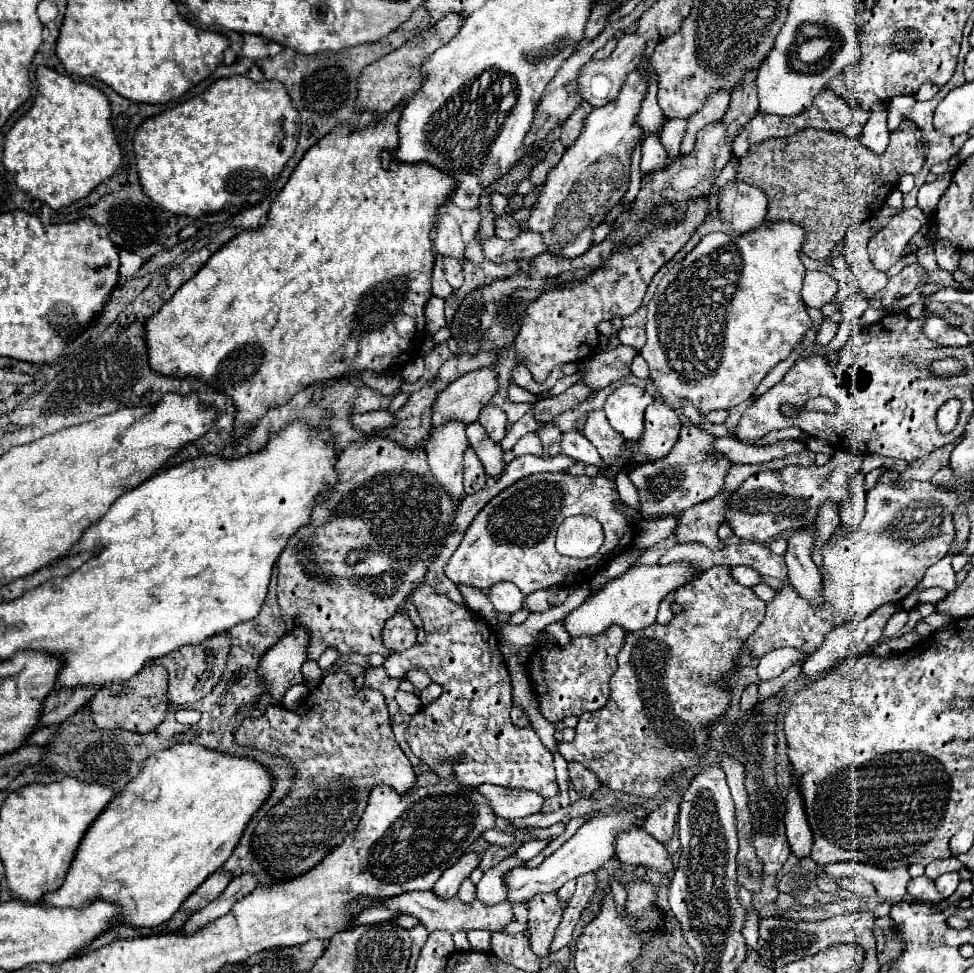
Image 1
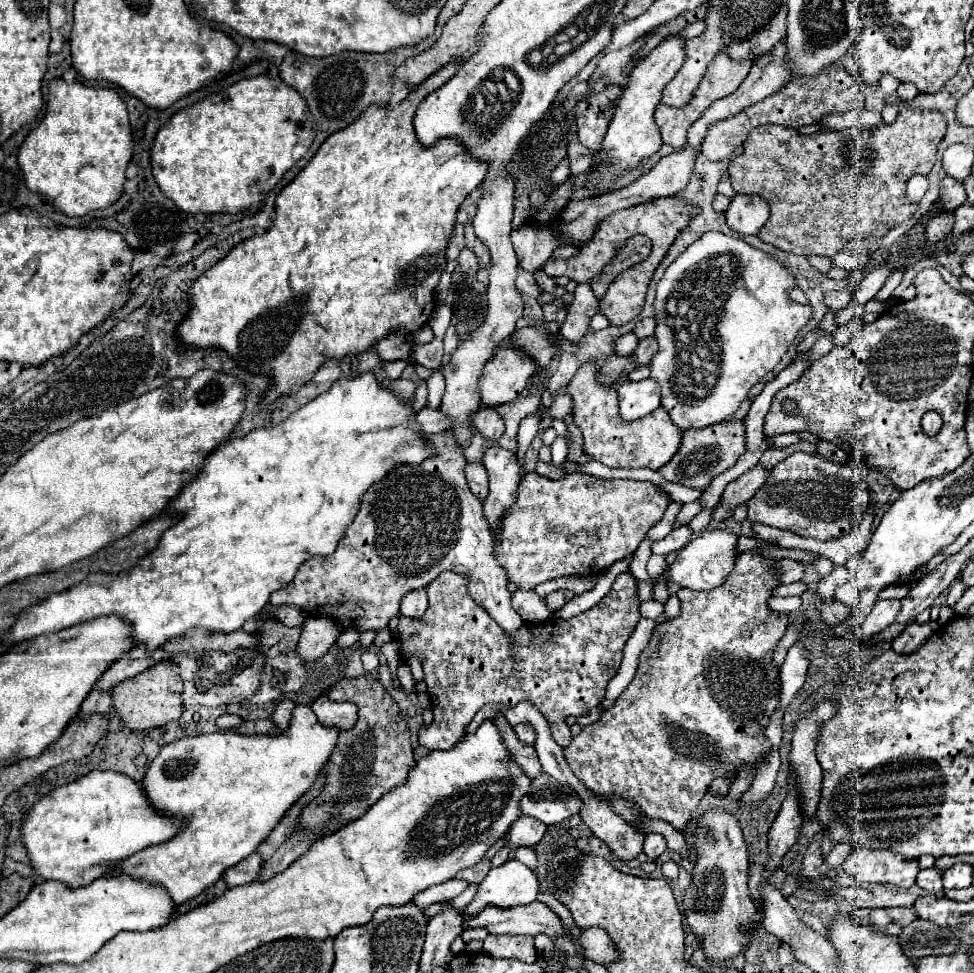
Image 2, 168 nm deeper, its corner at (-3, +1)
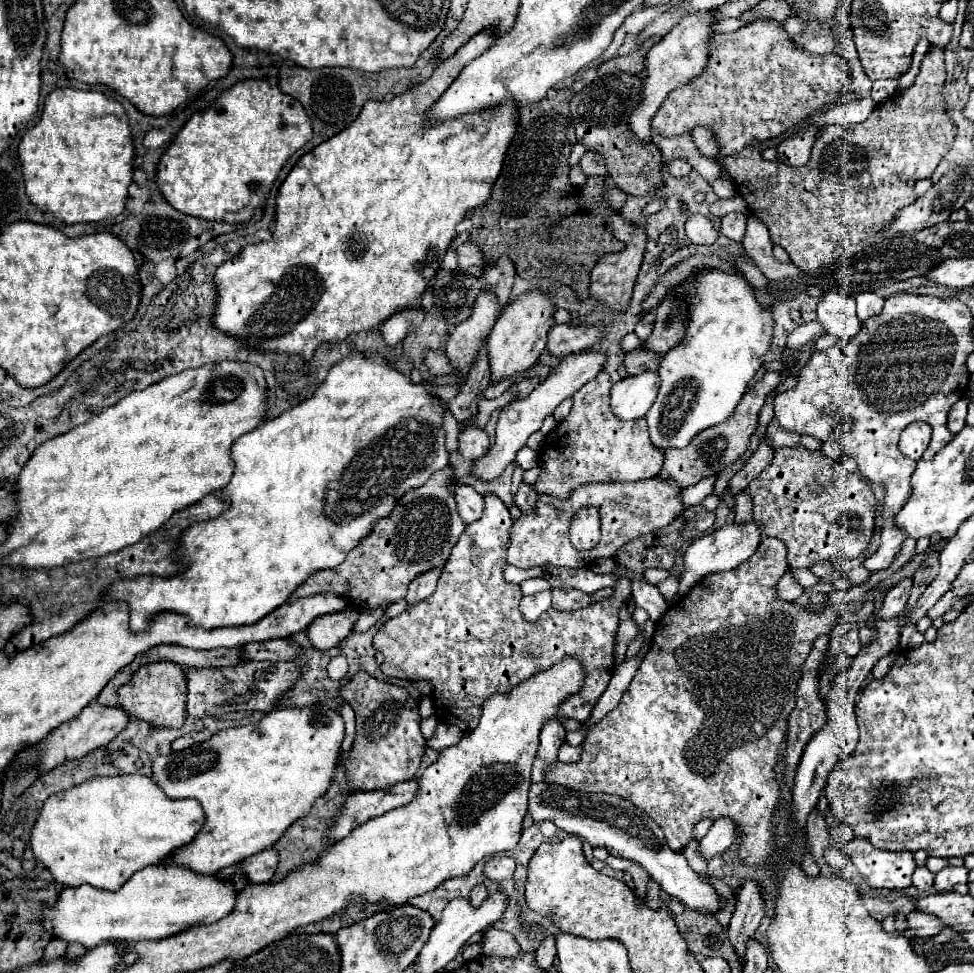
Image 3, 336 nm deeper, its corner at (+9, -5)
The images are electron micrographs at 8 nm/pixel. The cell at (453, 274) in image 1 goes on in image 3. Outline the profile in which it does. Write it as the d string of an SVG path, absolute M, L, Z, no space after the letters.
M466 241L464 245L460 245L456 249L458 255L458 267L470 275L470 277L480 277L482 269L484 269L484 261L480 257L480 251L476 249L476 245L472 245L470 241Z

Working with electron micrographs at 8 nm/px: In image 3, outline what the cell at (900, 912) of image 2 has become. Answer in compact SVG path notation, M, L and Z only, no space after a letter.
M912 911L912 913L908 913L906 915L906 919L908 919L908 923L906 923L906 929L904 929L904 933L908 935L908 939L928 939L928 937L932 937L932 935L936 935L936 933L940 933L942 931L942 921L938 919L938 917L934 917L934 915L926 915L926 913L920 913L920 911Z

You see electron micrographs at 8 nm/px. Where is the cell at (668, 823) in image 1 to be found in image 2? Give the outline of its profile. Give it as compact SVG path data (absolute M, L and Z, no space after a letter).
M648 833L644 841L644 853L648 859L658 859L666 851L666 839L658 833Z

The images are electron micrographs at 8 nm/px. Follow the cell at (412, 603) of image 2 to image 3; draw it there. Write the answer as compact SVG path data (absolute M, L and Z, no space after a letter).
M432 569L428 573L422 573L420 577L416 577L412 581L412 585L408 587L408 593L406 593L406 603L408 605L418 605L420 601L424 601L426 597L430 597L430 593L436 589L436 581L440 577L442 569Z

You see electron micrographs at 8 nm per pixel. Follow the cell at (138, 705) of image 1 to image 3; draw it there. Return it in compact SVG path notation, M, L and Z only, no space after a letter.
M156 661L140 667L130 683L118 689L118 707L122 707L128 715L134 715L140 721L146 721L156 727L182 727L186 709L186 677L184 669L172 661Z

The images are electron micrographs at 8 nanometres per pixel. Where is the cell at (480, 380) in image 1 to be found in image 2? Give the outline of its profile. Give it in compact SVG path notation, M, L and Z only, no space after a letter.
M502 347L484 367L484 375L480 377L480 393L482 393L482 403L488 407L500 405L500 403L510 403L516 401L516 397L522 393L526 383L536 371L536 361L526 351L520 351L516 347Z

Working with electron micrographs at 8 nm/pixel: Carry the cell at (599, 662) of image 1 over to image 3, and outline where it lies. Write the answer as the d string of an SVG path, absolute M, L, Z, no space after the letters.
M494 493L484 495L484 505L486 507L484 507L482 517L470 523L466 531L460 535L460 541L454 545L448 565L444 565L442 575L438 579L436 591L426 601L420 601L420 605L408 607L398 617L388 619L382 625L382 629L374 635L374 649L384 655L384 663L380 665L380 669L386 677L400 680L424 680L432 683L434 685L432 697L434 697L434 709L436 709L438 719L440 721L452 719L460 729L474 729L480 717L482 703L488 701L488 697L496 693L508 693L521 681L534 677L540 671L550 669L552 665L564 661L566 657L580 661L580 665L586 671L580 693L564 699L556 715L550 721L546 721L540 729L540 747L538 747L538 755L534 759L531 772L531 781L536 783L544 781L546 765L556 761L558 749L566 741L566 731L560 723L560 715L574 717L580 723L586 721L596 701L608 687L608 681L614 673L614 639L618 631L618 611L628 605L628 599L632 595L632 589L630 589L632 581L628 577L618 577L614 585L614 593L608 599L592 603L577 611L562 612L550 608L541 615L540 621L536 621L536 625L528 625L518 615L518 603L522 597L520 587L506 583L502 577L502 569L506 565L506 545L508 545L508 529L512 525L512 517L504 501Z

